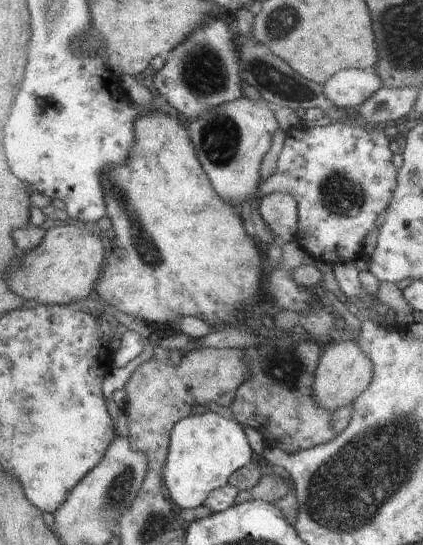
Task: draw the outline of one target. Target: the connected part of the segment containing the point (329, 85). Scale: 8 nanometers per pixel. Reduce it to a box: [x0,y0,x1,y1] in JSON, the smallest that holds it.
[323,69,381,110]

